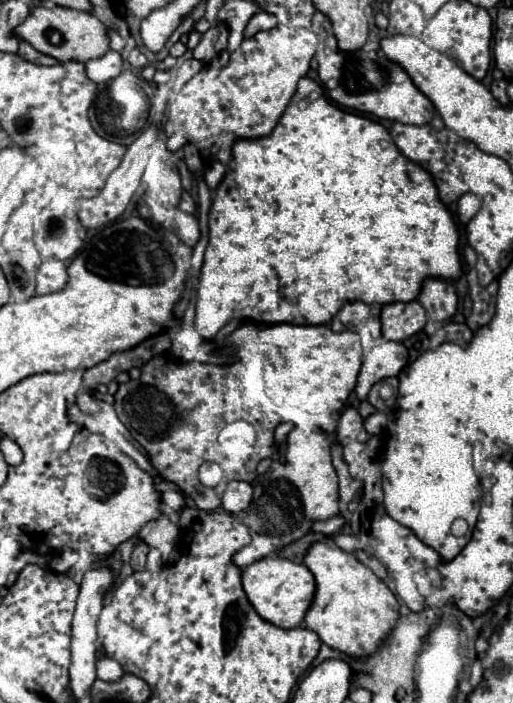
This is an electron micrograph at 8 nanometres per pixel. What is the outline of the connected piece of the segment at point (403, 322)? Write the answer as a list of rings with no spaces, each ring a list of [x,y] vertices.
[[[419,300],[391,302],[383,306],[381,312],[383,336],[387,340],[402,342],[423,330],[427,322],[427,312]]]

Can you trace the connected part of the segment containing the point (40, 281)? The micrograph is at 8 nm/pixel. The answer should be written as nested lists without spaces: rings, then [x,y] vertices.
[[[45,260],[37,268],[37,288],[35,294],[49,294],[55,290],[61,290],[67,282],[65,262],[61,260]]]

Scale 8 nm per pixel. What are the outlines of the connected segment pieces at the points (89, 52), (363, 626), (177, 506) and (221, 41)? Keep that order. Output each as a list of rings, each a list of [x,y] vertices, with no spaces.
[[[35,6],[29,16],[13,30],[13,34],[31,44],[37,52],[51,56],[59,62],[65,60],[79,60],[87,62],[91,58],[101,56],[103,52],[109,50],[107,46],[107,36],[105,36],[105,26],[89,12],[83,10],[73,10],[73,8],[63,8],[63,6]]]
[[[331,540],[313,542],[303,556],[303,564],[315,578],[315,594],[305,614],[305,626],[331,648],[351,656],[371,654],[381,638],[395,626],[399,610],[395,594],[369,566],[359,562],[353,552],[341,550]]]
[[[167,490],[159,494],[159,500],[163,506],[171,508],[171,510],[179,511],[185,506],[185,497],[182,493],[175,490]]]
[[[223,22],[213,24],[209,28],[209,32],[201,36],[199,46],[193,50],[193,58],[203,64],[209,64],[221,50],[227,48],[227,38],[229,38],[227,24],[223,24]]]

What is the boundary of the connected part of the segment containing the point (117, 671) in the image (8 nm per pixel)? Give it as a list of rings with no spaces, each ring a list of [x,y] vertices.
[[[99,654],[97,658],[97,678],[103,682],[117,682],[123,678],[123,668],[119,666],[119,662],[115,662],[113,658]]]

